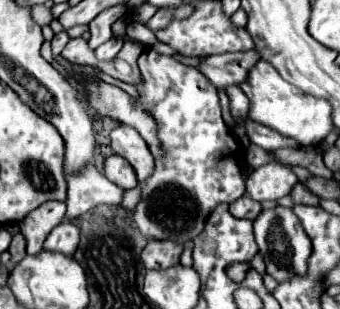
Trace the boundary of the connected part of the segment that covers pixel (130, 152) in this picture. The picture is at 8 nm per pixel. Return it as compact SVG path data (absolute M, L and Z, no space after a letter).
M124 124L116 126L110 132L110 146L112 146L114 154L126 158L132 164L140 182L144 178L148 178L148 174L152 174L154 156L152 156L148 144L144 142L144 138L138 134L136 128L124 126Z

